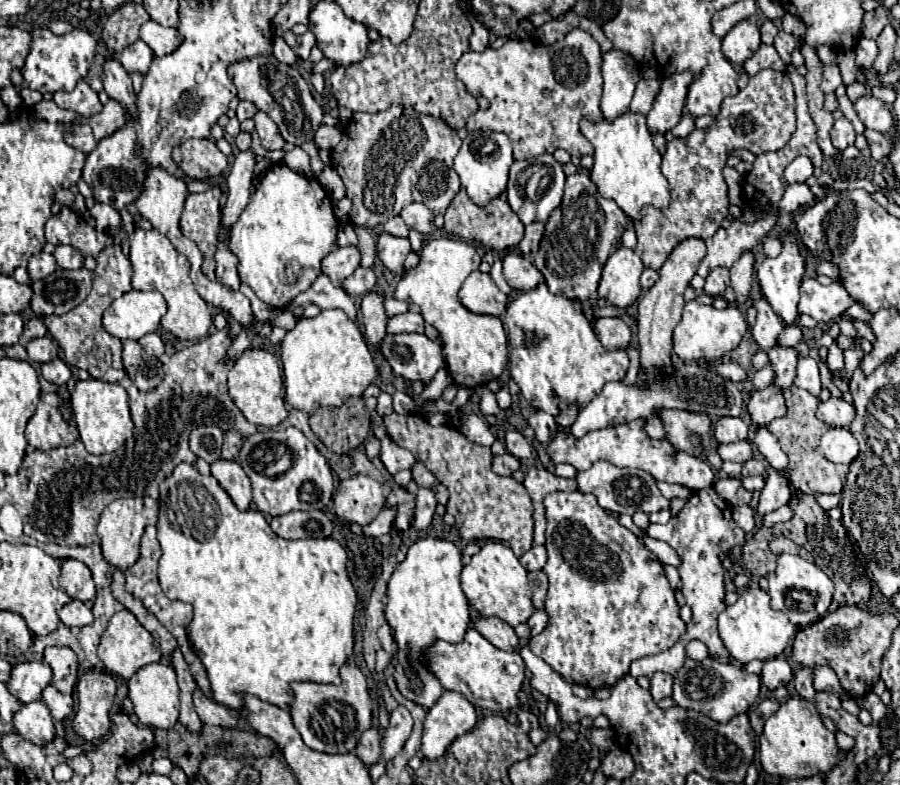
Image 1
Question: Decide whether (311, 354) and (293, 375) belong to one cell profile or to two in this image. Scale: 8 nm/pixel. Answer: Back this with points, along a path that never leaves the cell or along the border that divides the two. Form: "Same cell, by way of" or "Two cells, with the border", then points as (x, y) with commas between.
Same cell, by way of (299, 364)

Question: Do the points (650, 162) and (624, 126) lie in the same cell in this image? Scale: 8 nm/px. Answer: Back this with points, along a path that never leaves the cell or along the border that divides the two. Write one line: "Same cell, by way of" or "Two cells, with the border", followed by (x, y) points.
Same cell, by way of (634, 147)

